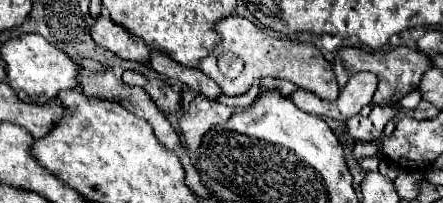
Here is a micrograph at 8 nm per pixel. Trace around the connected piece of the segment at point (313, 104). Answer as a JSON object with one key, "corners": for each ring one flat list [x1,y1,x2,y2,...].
{"corners":[[361,72,349,78,347,86,339,92,339,98,333,102,323,100,303,88,297,88,291,94,291,100,295,102,295,106,305,108,307,112,319,118,331,118,337,122,345,122,353,118,355,114,359,114,363,106,371,104,375,88,377,88,377,76,373,76,371,72]]}

